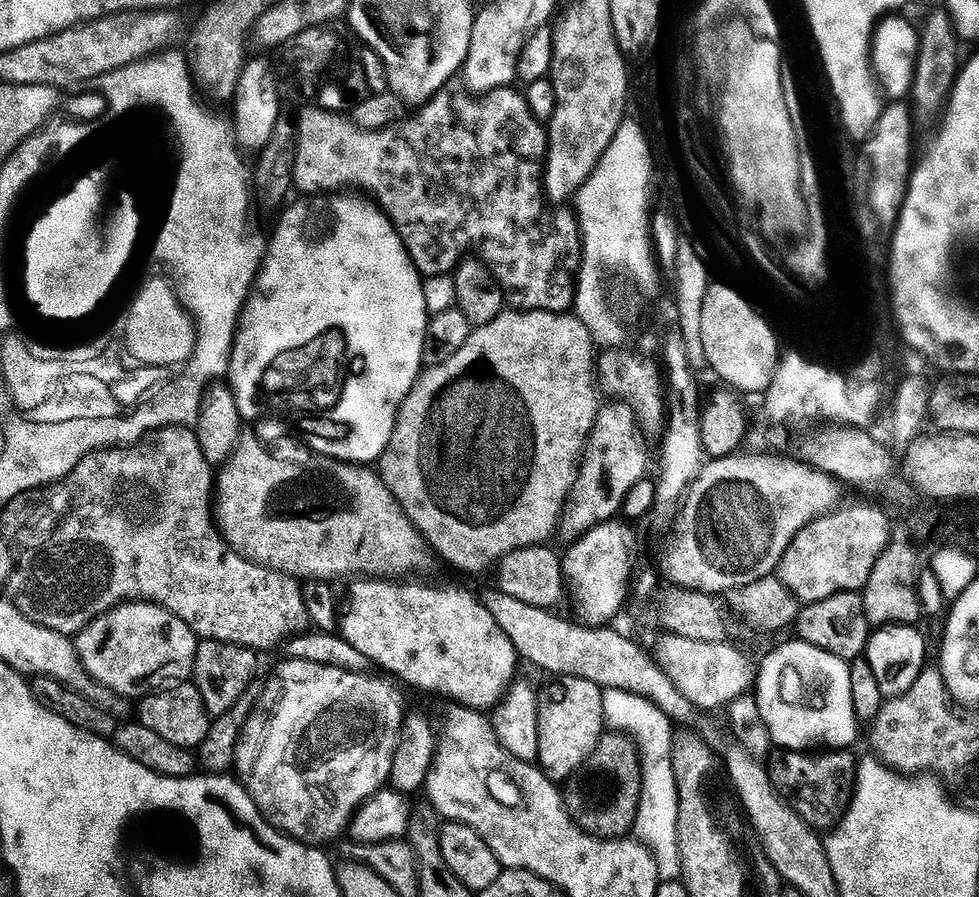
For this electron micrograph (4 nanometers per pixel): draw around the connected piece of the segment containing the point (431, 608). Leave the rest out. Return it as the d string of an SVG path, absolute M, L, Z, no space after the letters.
M364 578L353 584L356 585L352 588L352 601L349 602L348 609L345 607L342 612L342 637L354 651L364 656L369 665L377 664L380 667L377 669L383 670L389 677L399 681L401 685L407 686L406 684L409 684L412 688L421 688L424 692L433 692L436 696L445 696L446 699L461 704L460 708L464 710L472 709L475 712L487 713L487 708L489 710L495 709L508 695L509 688L517 679L516 662L518 663L518 655L510 638L499 628L498 622L494 620L476 596L467 596L464 592L446 592L442 588L422 588L410 582L385 582L380 578Z

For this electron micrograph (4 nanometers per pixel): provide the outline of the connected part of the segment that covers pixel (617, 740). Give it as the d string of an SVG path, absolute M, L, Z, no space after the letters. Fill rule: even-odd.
M605 734L588 757L586 767L567 781L563 793L564 807L574 823L588 836L597 840L627 837L627 832L636 827L640 792L643 790L641 773L642 760L633 741L623 734Z

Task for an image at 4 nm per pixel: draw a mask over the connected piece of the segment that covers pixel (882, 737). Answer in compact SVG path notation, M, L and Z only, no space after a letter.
M925 667L914 686L897 700L889 700L876 715L876 748L879 759L905 774L928 771L937 777L944 772L944 715L950 712L950 698L939 667Z

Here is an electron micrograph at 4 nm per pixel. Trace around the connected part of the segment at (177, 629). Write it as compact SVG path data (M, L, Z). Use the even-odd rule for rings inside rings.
M151 602L112 608L75 637L76 652L88 675L111 693L143 698L165 686L184 682L196 670L196 633L170 610Z

